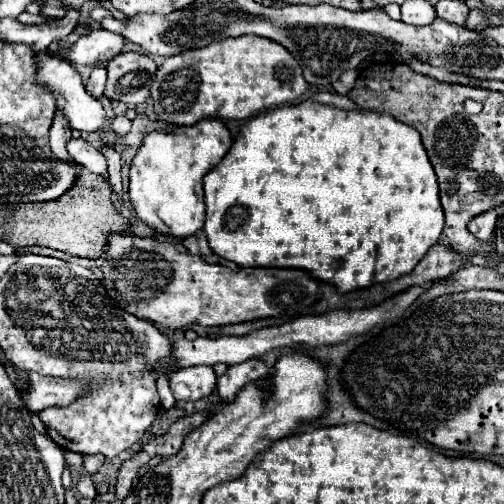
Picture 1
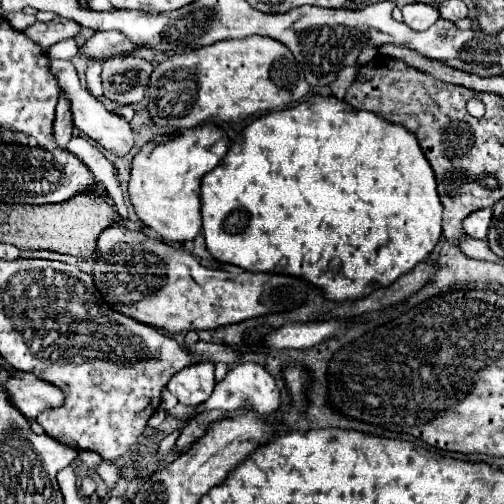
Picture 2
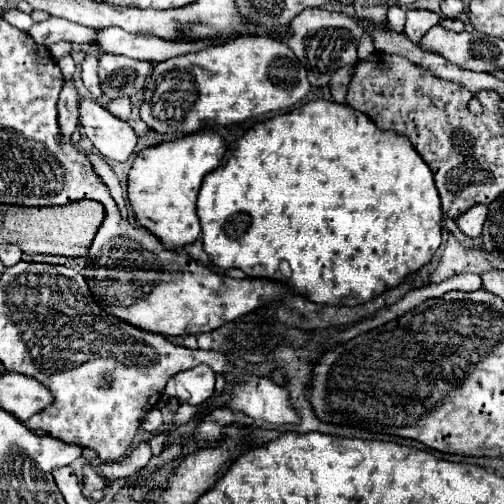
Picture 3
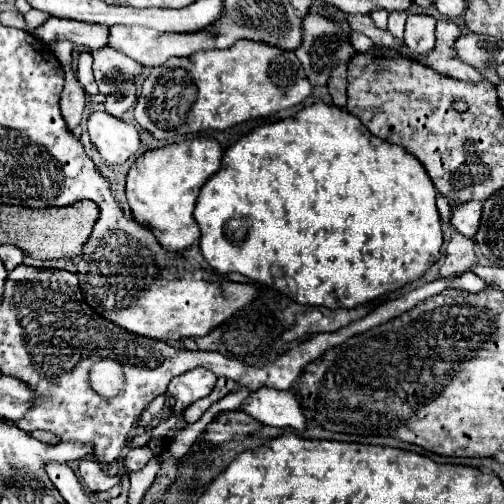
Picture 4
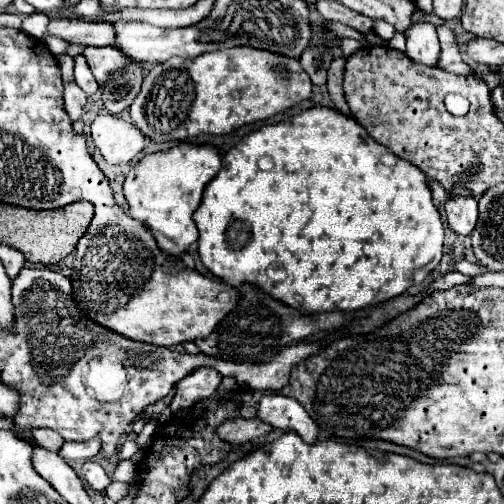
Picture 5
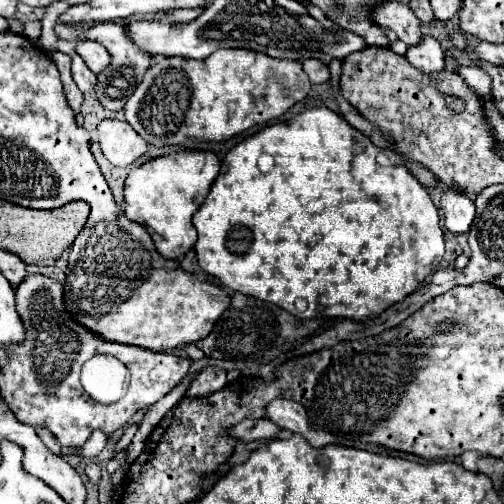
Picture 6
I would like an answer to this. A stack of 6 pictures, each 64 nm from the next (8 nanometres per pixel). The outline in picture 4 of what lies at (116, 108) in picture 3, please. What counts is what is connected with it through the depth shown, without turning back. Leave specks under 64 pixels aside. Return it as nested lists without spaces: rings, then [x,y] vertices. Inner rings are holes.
[[[132,86],[132,88],[128,88],[128,90],[130,90],[130,94],[120,94],[122,98],[118,98],[118,94],[112,94],[112,96],[108,96],[108,98],[106,98],[104,108],[106,108],[112,116],[122,118],[122,116],[130,110],[132,102],[136,100],[136,96],[132,94],[132,92],[134,92],[134,86]]]

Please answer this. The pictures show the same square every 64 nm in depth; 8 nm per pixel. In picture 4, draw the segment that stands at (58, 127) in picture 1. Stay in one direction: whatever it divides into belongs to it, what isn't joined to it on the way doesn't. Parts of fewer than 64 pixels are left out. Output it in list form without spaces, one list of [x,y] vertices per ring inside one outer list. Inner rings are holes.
[[[66,68],[64,76],[66,76],[66,82],[64,82],[62,98],[60,98],[60,110],[62,110],[62,118],[68,126],[68,130],[74,130],[82,120],[86,100],[84,100],[84,90],[82,90],[80,82],[74,78],[74,72],[70,68]]]

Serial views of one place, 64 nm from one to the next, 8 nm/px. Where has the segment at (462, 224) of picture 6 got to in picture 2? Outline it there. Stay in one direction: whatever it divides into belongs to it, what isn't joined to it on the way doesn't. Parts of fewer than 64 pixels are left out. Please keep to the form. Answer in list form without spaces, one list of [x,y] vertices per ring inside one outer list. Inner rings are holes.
[[[482,208],[482,210],[476,210],[474,214],[470,214],[468,220],[464,220],[464,230],[472,238],[486,240],[490,224],[492,224],[492,208]]]

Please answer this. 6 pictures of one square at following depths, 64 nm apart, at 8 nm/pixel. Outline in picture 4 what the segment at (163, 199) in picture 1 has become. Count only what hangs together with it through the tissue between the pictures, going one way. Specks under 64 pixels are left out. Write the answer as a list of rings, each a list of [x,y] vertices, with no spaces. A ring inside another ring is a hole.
[[[192,138],[178,144],[168,144],[148,150],[132,164],[126,178],[126,198],[130,210],[144,228],[148,228],[162,248],[182,252],[200,238],[198,222],[194,220],[194,206],[202,184],[220,170],[222,146],[214,138]]]

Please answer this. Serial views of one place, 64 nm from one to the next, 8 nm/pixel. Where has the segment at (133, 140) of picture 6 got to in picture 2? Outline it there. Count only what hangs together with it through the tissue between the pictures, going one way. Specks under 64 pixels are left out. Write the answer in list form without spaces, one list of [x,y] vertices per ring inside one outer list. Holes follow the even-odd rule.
[[[50,58],[50,72],[58,80],[58,86],[60,86],[60,90],[64,92],[64,96],[66,96],[66,100],[70,104],[70,112],[72,112],[72,118],[74,118],[74,128],[78,128],[86,136],[94,138],[96,142],[100,142],[106,150],[110,150],[116,156],[128,154],[128,150],[132,148],[132,130],[130,130],[130,124],[120,114],[108,112],[98,98],[94,98],[88,90],[84,90],[80,86],[78,74],[76,74],[76,68],[72,66],[72,62]]]

